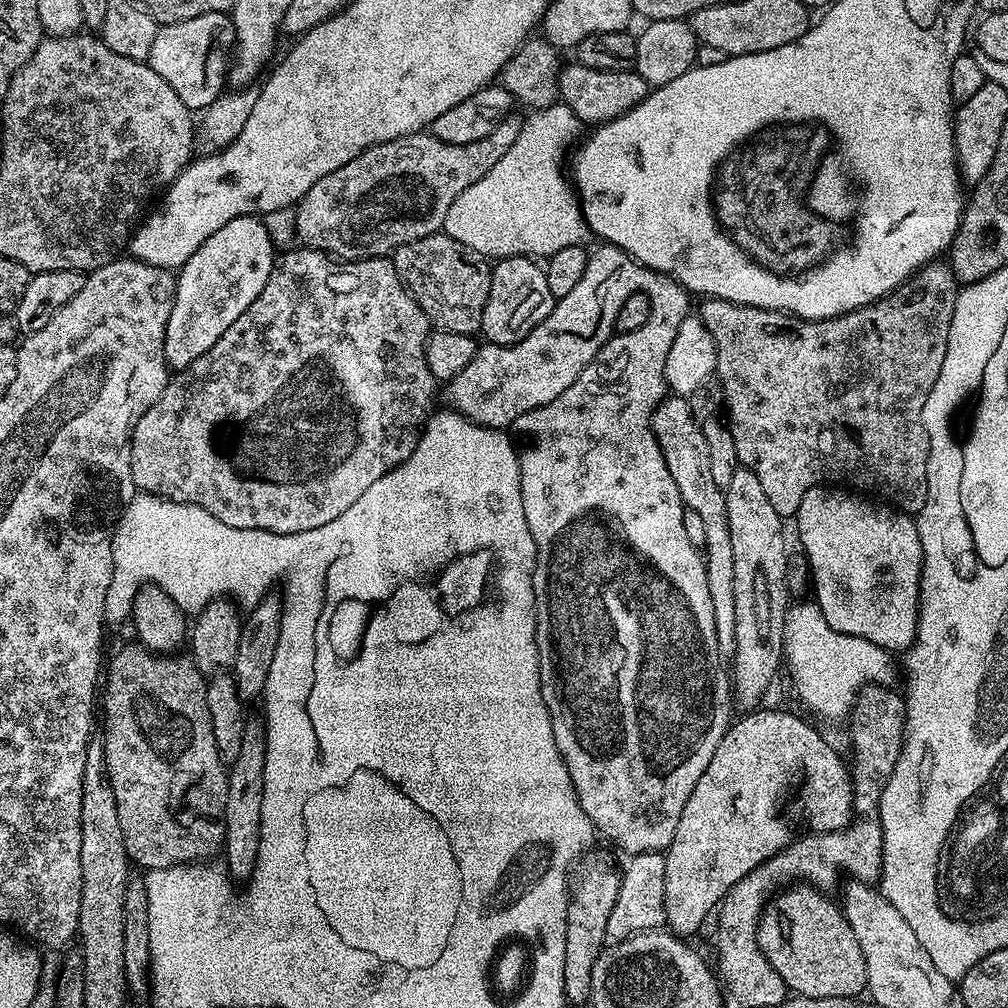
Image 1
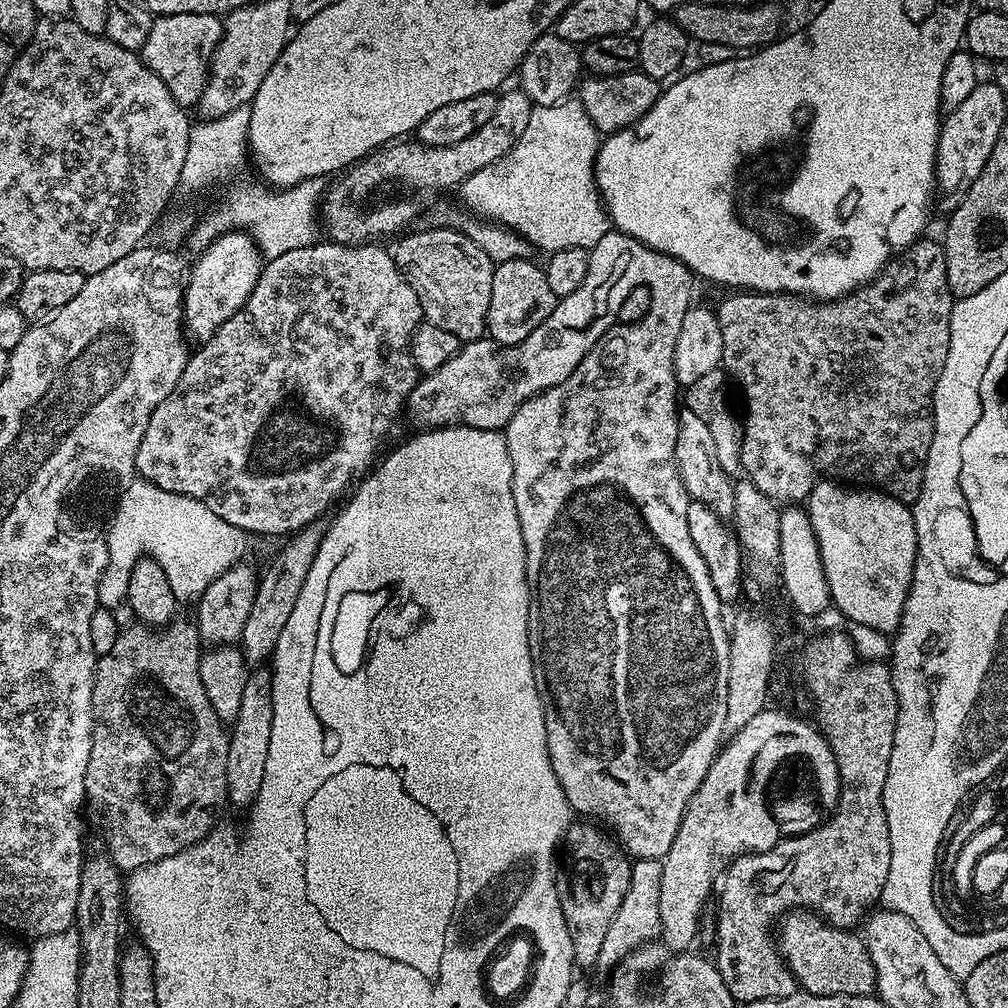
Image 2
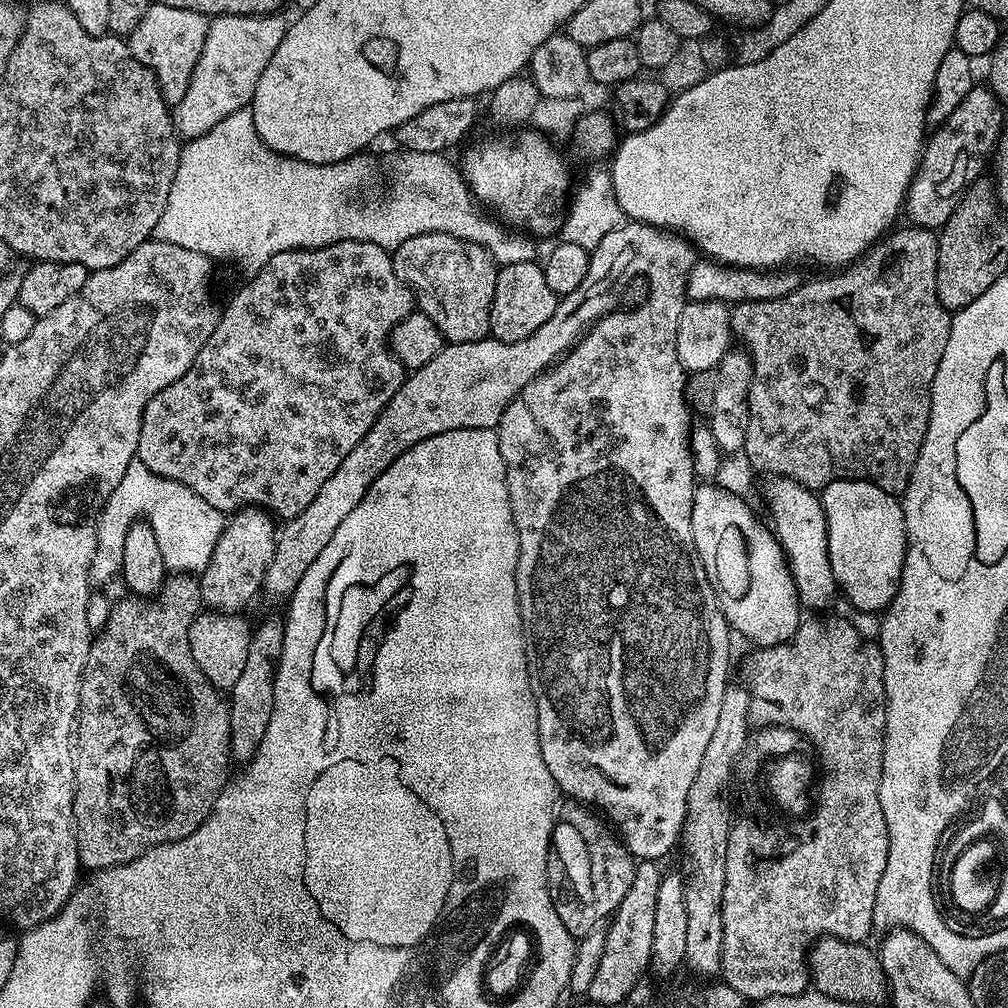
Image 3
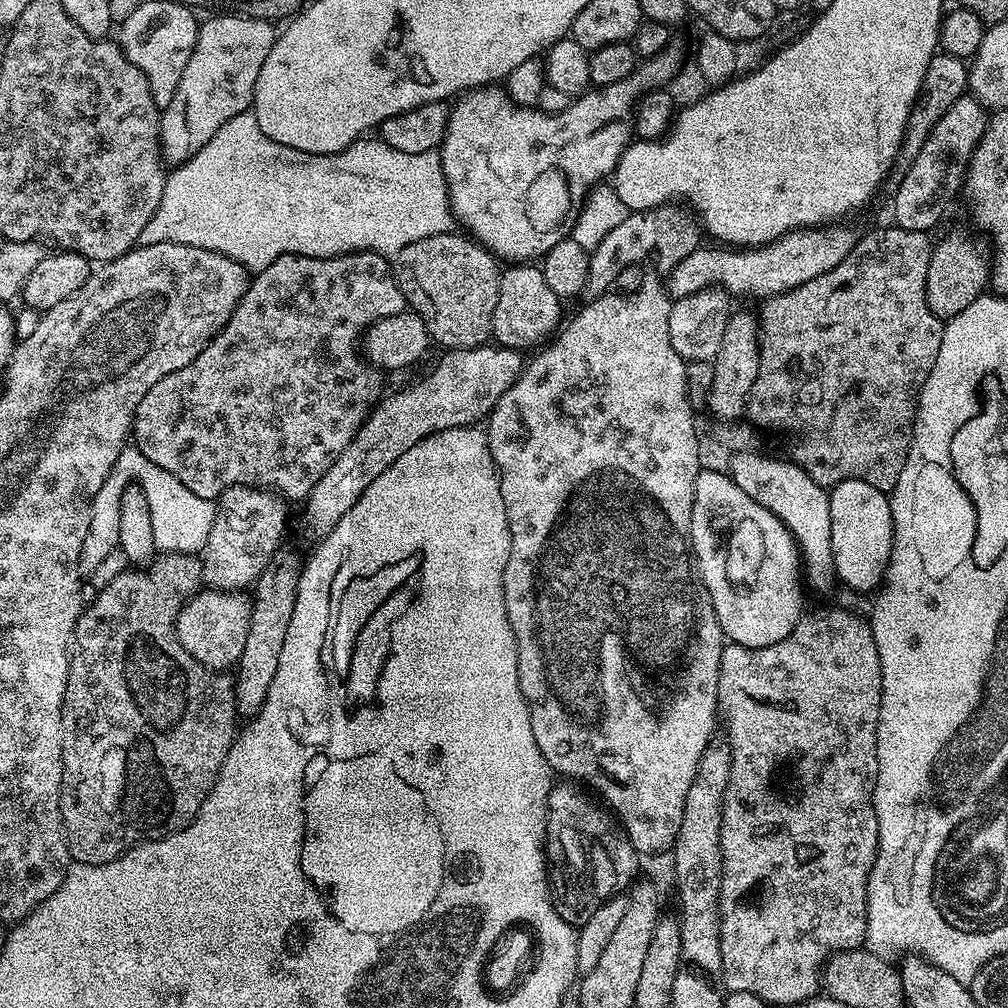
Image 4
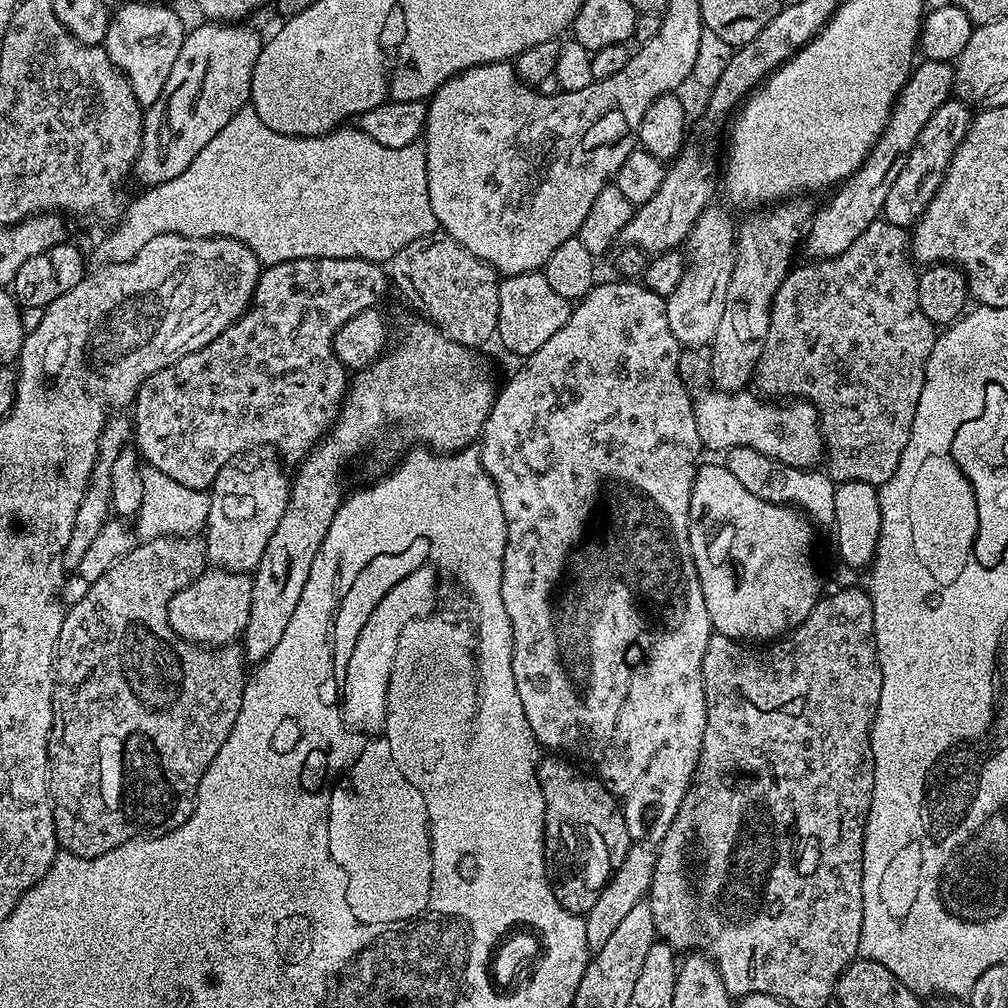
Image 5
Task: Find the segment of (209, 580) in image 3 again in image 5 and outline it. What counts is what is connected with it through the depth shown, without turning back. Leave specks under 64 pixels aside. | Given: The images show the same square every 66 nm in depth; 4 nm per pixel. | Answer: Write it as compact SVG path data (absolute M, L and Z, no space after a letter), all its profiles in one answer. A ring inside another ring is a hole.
M256 464L253 468L229 466L216 475L210 489L212 501L206 525L206 560L209 565L231 572L251 573L256 569L262 558L262 550L266 550L266 542L270 542L278 522L282 522L282 514L288 505L290 476L277 464Z

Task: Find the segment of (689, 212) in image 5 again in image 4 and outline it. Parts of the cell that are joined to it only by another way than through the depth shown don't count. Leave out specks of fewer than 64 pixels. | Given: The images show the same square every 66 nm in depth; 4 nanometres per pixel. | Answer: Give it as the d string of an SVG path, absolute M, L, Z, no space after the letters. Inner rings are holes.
M661 206L648 208L644 212L629 211L627 218L614 226L614 230L602 238L597 248L591 249L588 257L590 274L586 278L583 295L588 298L604 295L615 285L618 274L622 274L622 270L631 264L644 266L647 260L653 260L661 268L661 273L667 274L674 266L678 266L678 262L682 262L682 258L690 258L690 254L701 247L702 232L699 227L683 228L687 211L689 209L684 206Z

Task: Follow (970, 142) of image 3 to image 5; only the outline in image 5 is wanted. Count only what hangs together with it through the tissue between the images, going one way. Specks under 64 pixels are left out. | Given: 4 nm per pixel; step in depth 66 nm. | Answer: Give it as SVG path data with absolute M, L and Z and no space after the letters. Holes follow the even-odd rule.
M950 98L942 106L938 106L938 110L934 110L934 118L930 118L930 122L922 126L922 134L918 134L918 142L910 150L906 166L902 166L902 174L898 174L894 186L890 186L890 194L886 194L883 219L899 228L911 229L915 225L943 182L962 138L966 138L966 130L972 125L973 115L973 109L969 105L955 98Z

